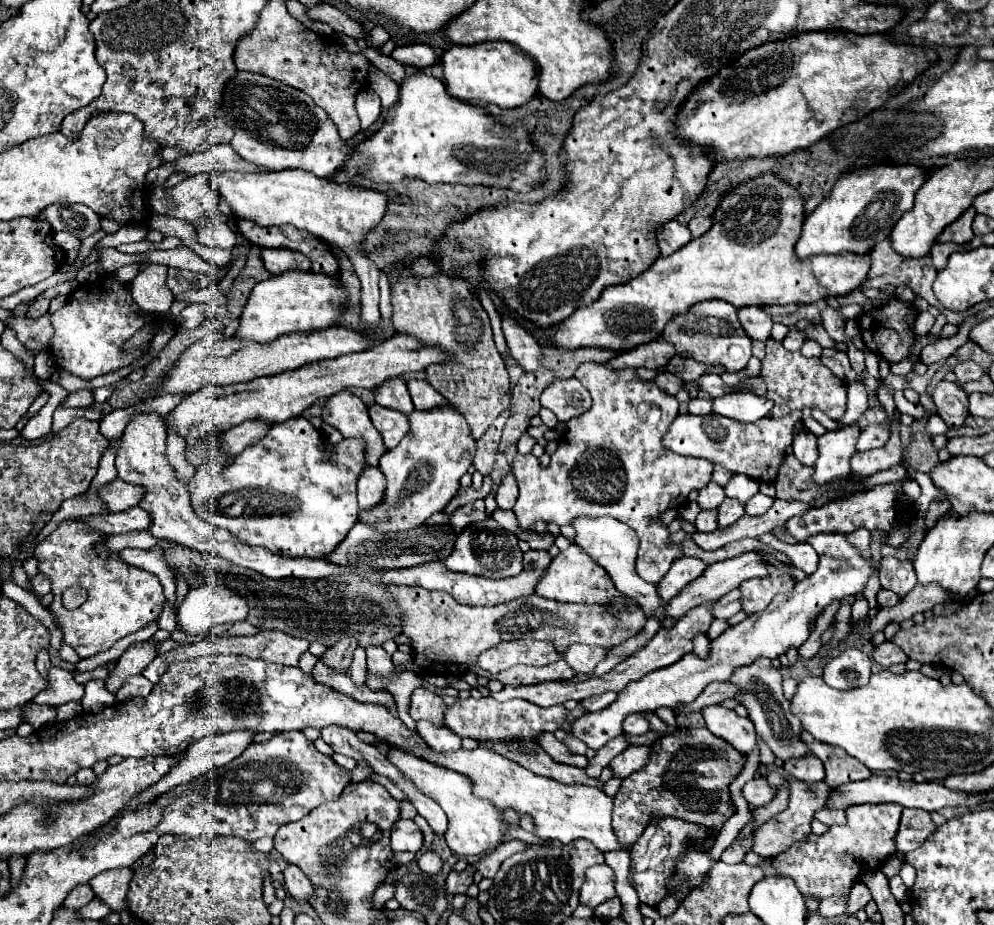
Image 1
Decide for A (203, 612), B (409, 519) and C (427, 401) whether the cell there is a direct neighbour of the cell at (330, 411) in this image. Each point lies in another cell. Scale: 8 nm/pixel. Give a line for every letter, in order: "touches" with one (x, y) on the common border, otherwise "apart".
A: apart
B: touches (380, 458)
C: apart

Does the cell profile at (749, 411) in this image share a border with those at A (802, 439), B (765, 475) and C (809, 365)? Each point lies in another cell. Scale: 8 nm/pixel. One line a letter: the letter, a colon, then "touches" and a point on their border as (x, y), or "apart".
A: apart
B: touches (737, 419)
C: touches (772, 405)

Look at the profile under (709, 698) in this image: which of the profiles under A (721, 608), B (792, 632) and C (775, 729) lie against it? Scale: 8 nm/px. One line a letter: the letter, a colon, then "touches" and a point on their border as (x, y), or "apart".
A: apart
B: touches (701, 692)
C: touches (738, 686)

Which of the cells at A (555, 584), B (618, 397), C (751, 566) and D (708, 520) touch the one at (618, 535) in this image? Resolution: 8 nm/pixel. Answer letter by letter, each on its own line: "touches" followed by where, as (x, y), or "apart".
A: touches (601, 567)
B: touches (631, 529)
C: touches (664, 610)
D: apart

